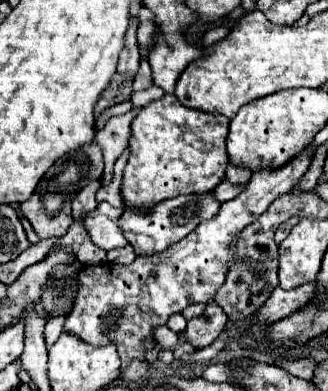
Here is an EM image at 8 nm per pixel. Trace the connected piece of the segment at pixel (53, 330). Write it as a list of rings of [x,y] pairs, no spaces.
[[[63,315],[63,317],[53,317],[53,319],[47,321],[44,330],[47,350],[50,349],[51,343],[55,343],[55,339],[59,339],[59,335],[61,335],[61,331],[63,331],[63,323],[65,323],[65,315]]]

